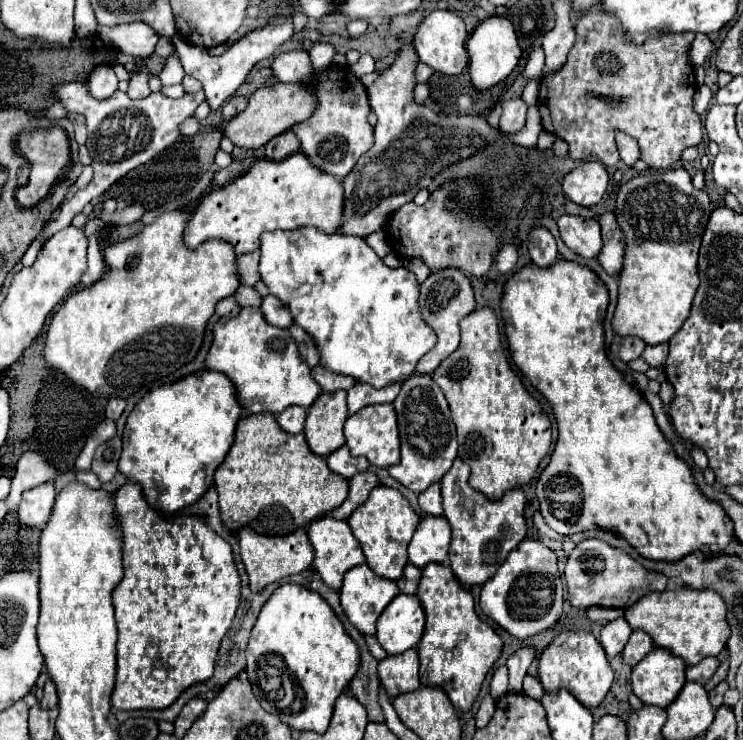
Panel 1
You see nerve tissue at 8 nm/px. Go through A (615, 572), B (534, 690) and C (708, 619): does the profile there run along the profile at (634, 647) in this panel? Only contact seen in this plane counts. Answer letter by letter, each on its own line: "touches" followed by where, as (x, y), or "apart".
A: apart
B: apart
C: touches (647, 634)

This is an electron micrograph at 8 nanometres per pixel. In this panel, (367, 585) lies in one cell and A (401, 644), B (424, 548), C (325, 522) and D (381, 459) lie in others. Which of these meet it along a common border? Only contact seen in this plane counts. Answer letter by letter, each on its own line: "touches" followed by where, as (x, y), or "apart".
A: touches (383, 610)
B: apart
C: touches (347, 571)
D: apart

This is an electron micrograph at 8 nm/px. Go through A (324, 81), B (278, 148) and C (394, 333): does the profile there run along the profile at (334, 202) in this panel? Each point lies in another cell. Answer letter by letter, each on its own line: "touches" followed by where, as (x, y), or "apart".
A: touches (319, 168)
B: touches (282, 158)
C: touches (293, 229)

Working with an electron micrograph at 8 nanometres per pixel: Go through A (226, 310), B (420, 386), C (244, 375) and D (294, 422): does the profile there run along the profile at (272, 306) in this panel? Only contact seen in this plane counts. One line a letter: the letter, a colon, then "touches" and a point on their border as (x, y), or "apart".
A: apart
B: apart
C: touches (267, 321)
D: apart

